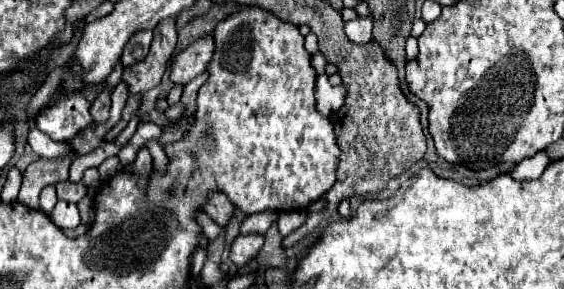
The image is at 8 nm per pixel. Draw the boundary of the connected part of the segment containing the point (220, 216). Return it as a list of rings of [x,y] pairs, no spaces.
[[[213,193],[209,197],[209,201],[205,203],[203,209],[207,215],[211,215],[219,225],[227,225],[231,221],[231,217],[235,215],[235,205],[223,195],[223,193]]]

